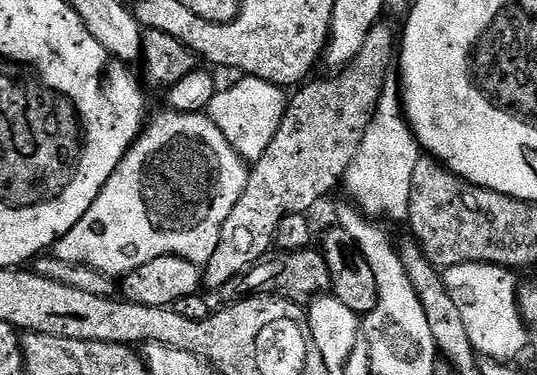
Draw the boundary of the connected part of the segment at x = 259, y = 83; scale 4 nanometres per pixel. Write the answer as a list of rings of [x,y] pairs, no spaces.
[[[256,76],[239,78],[232,88],[216,91],[211,105],[205,110],[206,115],[221,130],[227,141],[235,147],[237,154],[244,161],[254,162],[269,150],[269,142],[273,142],[273,134],[283,121],[283,112],[287,108],[288,97],[283,96],[284,89],[278,84],[270,84]]]

